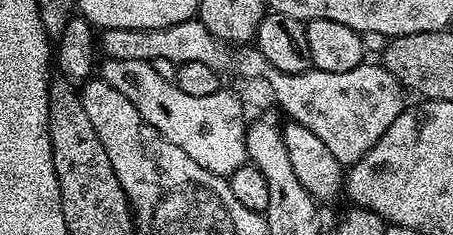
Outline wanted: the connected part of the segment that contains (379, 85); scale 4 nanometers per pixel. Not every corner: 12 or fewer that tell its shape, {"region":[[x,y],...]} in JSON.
{"region":[[200,19],[102,29],[111,59],[188,61],[269,81],[280,112],[346,167],[407,105],[380,63],[273,69]]}

